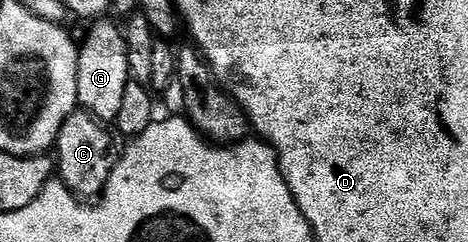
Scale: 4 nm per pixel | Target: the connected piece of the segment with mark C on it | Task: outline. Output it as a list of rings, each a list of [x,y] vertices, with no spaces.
[[[82,110],[75,111],[67,119],[65,126],[61,126],[61,134],[53,152],[57,157],[57,176],[63,181],[66,191],[73,192],[80,198],[102,197],[116,162],[116,157],[111,156],[110,131],[112,129],[104,121]]]

